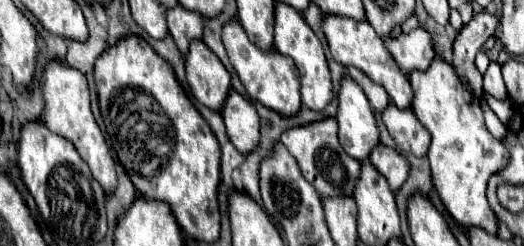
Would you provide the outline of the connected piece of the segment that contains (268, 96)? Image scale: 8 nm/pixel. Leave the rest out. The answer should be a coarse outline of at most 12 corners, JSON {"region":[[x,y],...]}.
{"region":[[238,18],[222,42],[248,96],[300,110],[298,72],[276,48],[254,46]]}

